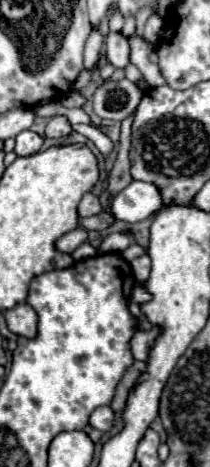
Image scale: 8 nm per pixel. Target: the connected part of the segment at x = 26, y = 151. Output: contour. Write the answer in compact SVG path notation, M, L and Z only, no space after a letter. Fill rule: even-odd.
M22 131L18 137L16 137L16 153L20 157L26 157L26 155L32 155L36 151L42 149L42 143L44 143L44 137L34 133L34 131Z

